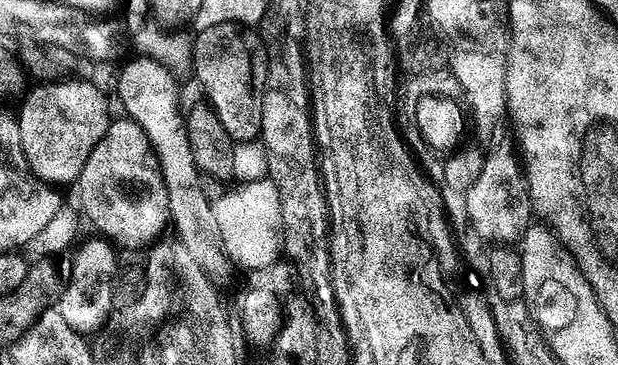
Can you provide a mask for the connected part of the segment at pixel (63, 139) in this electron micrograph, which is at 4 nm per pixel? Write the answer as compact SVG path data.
M78 78L39 82L34 85L35 89L32 87L22 97L17 117L19 141L27 167L44 184L74 185L89 154L93 154L93 146L101 142L105 130L110 126L113 113L107 105L106 94L97 85Z

